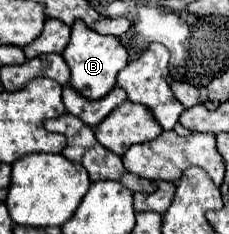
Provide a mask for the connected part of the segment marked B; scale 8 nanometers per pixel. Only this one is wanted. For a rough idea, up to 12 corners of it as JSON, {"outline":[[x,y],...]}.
{"outline":[[71,26],[69,86],[89,100],[115,88],[129,62],[115,36]]}

